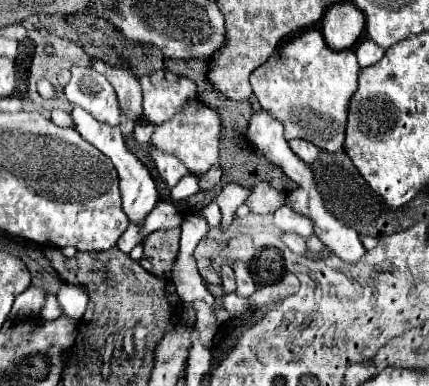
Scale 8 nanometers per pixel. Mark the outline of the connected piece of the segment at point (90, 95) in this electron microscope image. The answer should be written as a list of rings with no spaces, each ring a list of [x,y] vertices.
[[[90,65],[88,67],[72,67],[72,77],[68,85],[64,87],[64,95],[70,103],[84,107],[88,113],[92,113],[96,119],[108,125],[118,125],[120,123],[120,107],[116,93],[112,85],[94,71]]]

